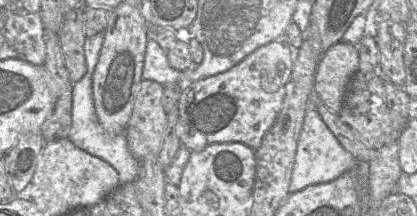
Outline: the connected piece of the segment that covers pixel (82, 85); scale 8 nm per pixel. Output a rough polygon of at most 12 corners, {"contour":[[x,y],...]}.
{"contour":[[105,31],[85,39],[87,71],[73,85],[68,139],[110,164],[121,184],[138,178],[141,162],[125,133],[103,129],[92,77]]}

